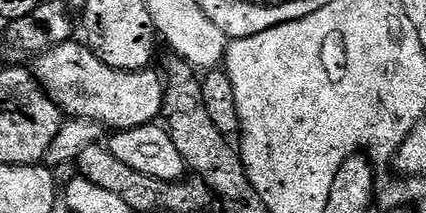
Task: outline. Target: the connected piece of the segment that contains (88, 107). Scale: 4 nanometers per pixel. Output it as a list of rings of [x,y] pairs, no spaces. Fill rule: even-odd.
[[[80,40],[68,41],[41,54],[32,62],[31,72],[66,118],[96,121],[106,130],[120,131],[152,125],[162,116],[165,78],[156,68],[119,71],[107,67],[107,63],[100,61]]]

